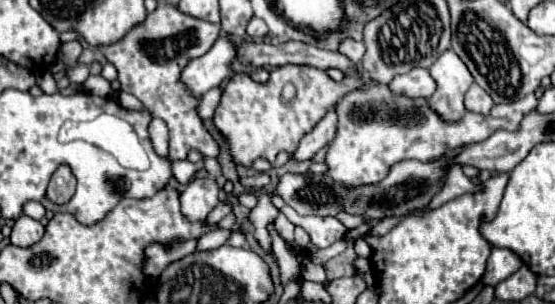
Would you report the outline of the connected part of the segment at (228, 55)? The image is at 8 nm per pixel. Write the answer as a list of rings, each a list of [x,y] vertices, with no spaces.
[[[220,36],[204,56],[188,62],[182,72],[182,82],[192,90],[194,96],[200,98],[210,88],[220,86],[226,78],[230,78],[230,62],[236,58],[238,44],[228,36]]]

